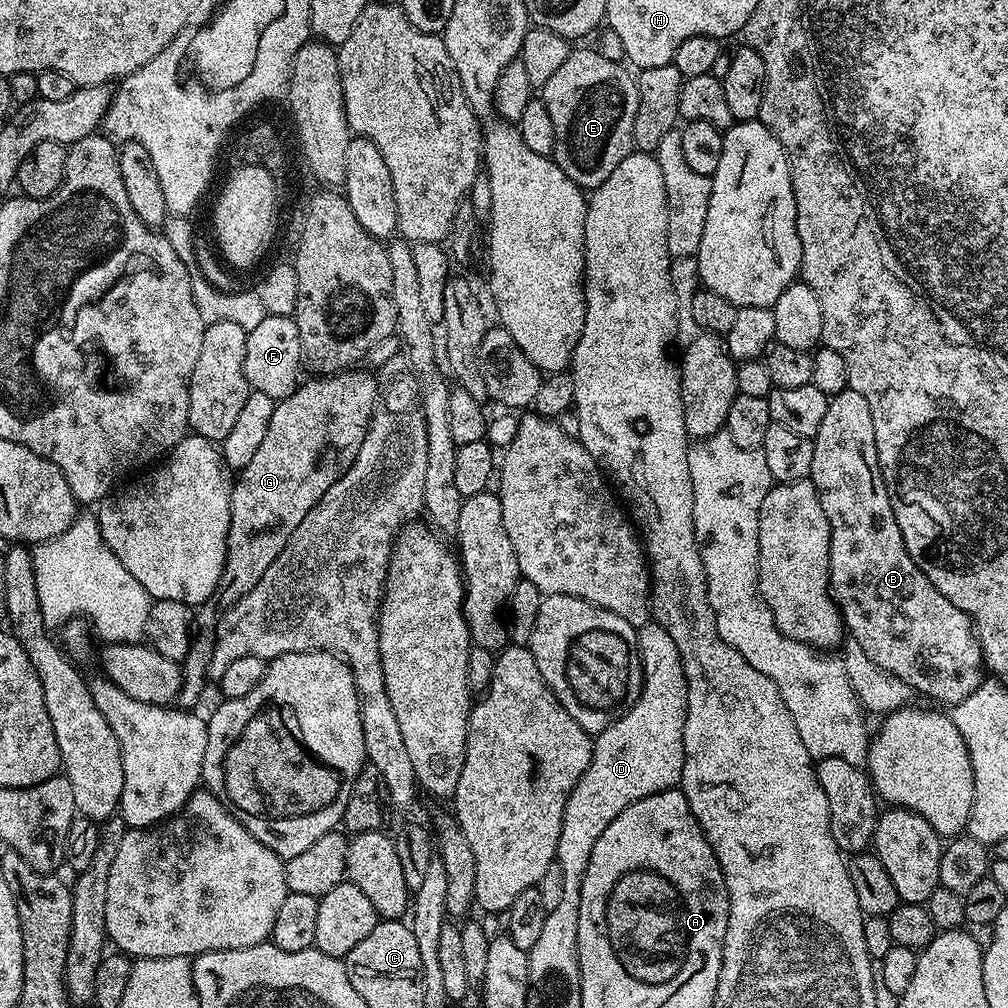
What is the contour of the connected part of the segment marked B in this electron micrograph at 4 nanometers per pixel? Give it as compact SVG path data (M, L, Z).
M847 388L844 392L831 397L828 401L826 418L822 418L822 426L818 426L818 434L814 437L812 445L814 446L814 466L810 479L812 485L820 492L822 510L826 510L826 522L830 522L828 586L833 600L840 607L840 616L844 619L845 629L850 633L851 639L856 640L858 646L862 646L862 650L866 650L866 658L870 658L870 662L882 666L884 672L906 682L906 686L911 688L913 693L920 695L921 692L924 696L933 696L934 699L948 704L944 706L961 704L963 700L970 698L970 694L974 694L974 690L986 676L980 641L976 639L972 618L962 610L958 610L958 606L954 606L954 602L950 602L950 598L941 594L930 582L930 578L926 578L926 574L922 574L922 570L916 565L914 558L910 558L910 554L902 542L902 530L898 530L898 522L894 518L894 510L890 506L890 494L886 490L886 482L878 462L878 450L874 442L874 418L870 418L870 406L866 402L866 398L862 398L862 394L858 394L853 388Z

